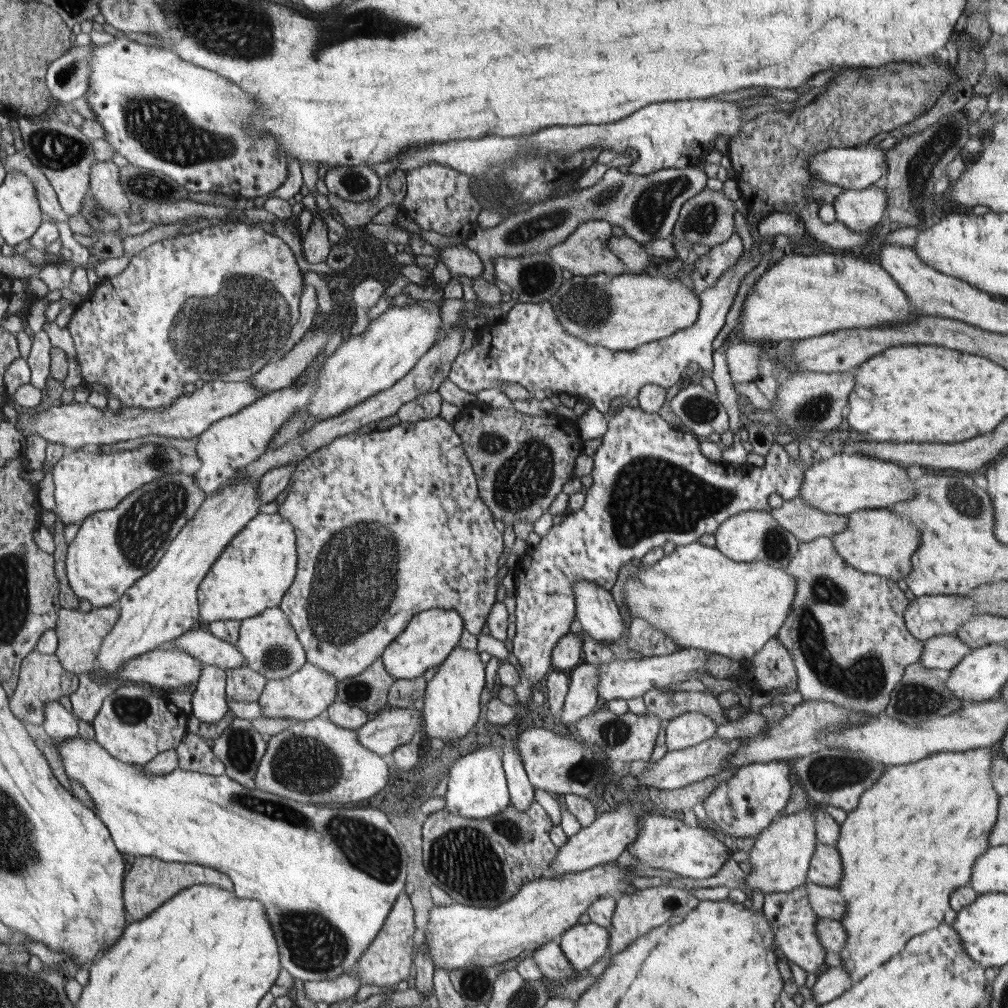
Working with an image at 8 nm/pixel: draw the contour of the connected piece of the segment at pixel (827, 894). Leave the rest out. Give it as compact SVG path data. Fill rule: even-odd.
M806 882L806 892L808 892L806 895L808 904L816 916L839 921L846 913L848 904L844 902L837 887L820 886Z

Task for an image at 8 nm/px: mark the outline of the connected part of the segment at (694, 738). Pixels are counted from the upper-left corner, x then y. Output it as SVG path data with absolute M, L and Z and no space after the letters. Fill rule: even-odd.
M688 712L666 722L666 750L682 750L715 737L718 724L702 712Z

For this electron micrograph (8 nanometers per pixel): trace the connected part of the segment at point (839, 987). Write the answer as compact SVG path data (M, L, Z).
M824 968L816 979L814 988L810 988L814 994L814 1001L818 1005L831 1002L839 998L852 987L852 980L842 968Z

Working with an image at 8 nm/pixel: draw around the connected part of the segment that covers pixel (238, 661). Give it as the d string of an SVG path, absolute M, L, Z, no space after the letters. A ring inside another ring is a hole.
M196 628L188 631L183 637L170 642L172 647L184 649L192 657L200 659L204 665L218 666L227 670L244 666L244 655L236 645L216 638L208 630Z

